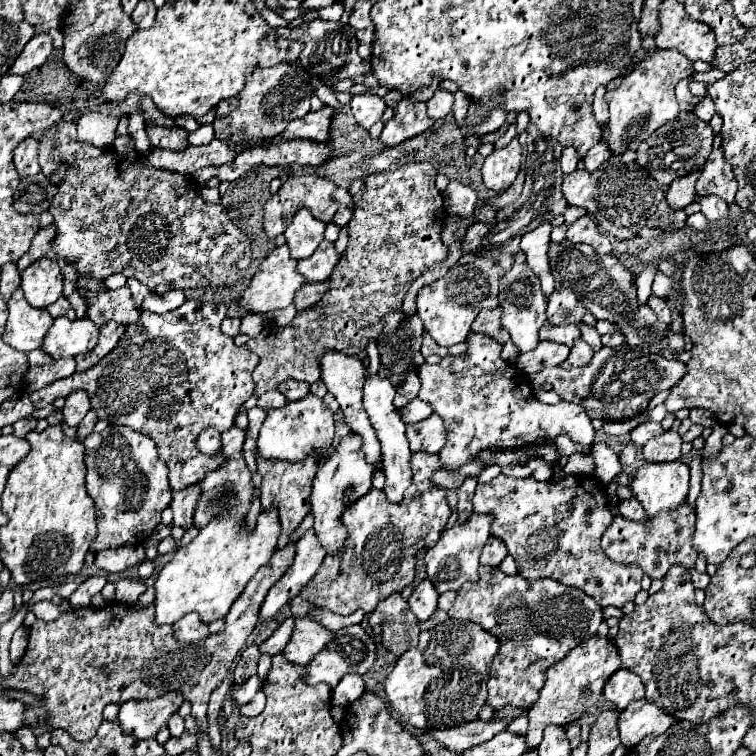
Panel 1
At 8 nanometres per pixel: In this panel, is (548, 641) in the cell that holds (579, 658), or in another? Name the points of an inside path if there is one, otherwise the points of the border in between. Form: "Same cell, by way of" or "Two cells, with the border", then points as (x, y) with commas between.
Two cells, with the border (544, 684), (547, 670), (551, 666), (554, 666), (559, 660), (570, 654), (575, 646), (579, 646), (579, 644), (597, 635)

